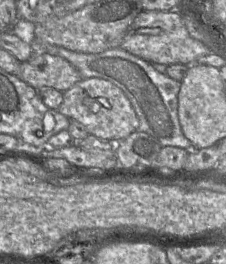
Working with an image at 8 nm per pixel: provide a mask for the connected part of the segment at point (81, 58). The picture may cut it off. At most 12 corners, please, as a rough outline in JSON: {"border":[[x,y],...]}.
{"border":[[56,45],[82,79],[120,88],[138,131],[162,147],[199,150],[177,114],[181,82],[122,48],[96,54]]}

